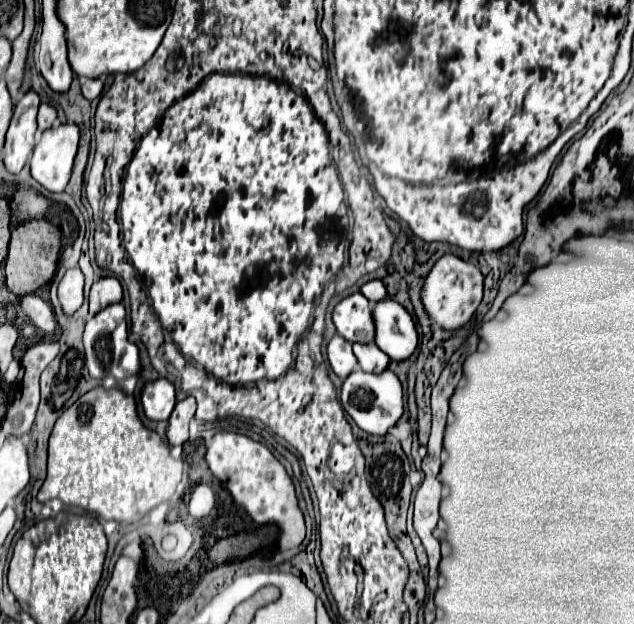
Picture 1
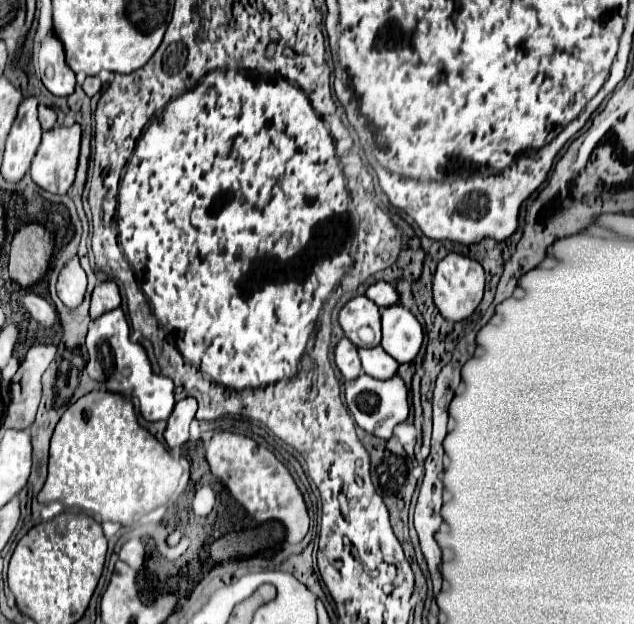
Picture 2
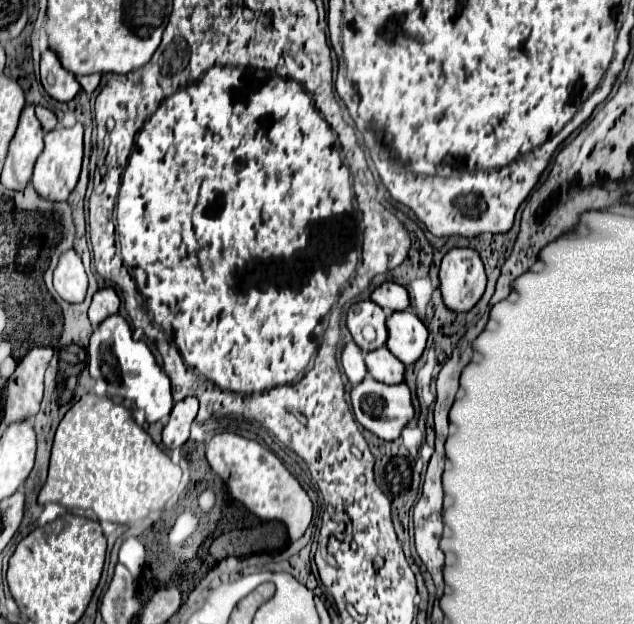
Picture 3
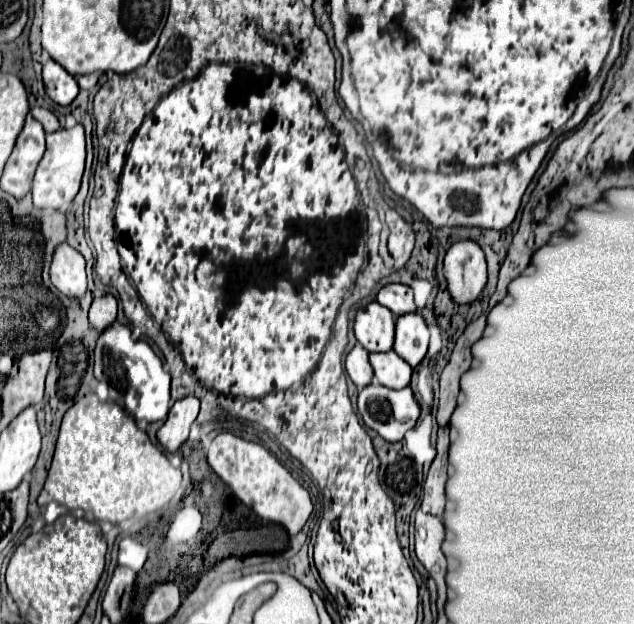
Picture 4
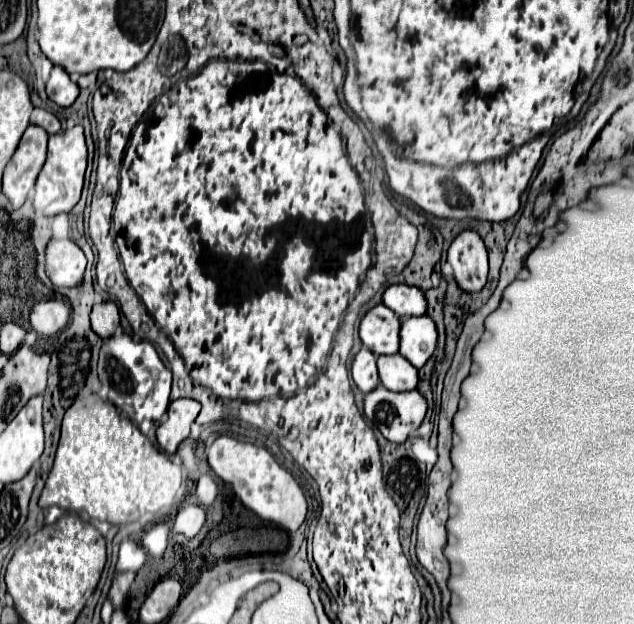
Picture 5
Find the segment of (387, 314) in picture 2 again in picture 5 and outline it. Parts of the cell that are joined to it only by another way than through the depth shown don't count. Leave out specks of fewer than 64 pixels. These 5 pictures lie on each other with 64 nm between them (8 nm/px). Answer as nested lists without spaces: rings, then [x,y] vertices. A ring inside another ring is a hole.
[[[410,316],[400,324],[400,350],[414,368],[422,368],[436,348],[436,326],[428,316]]]

